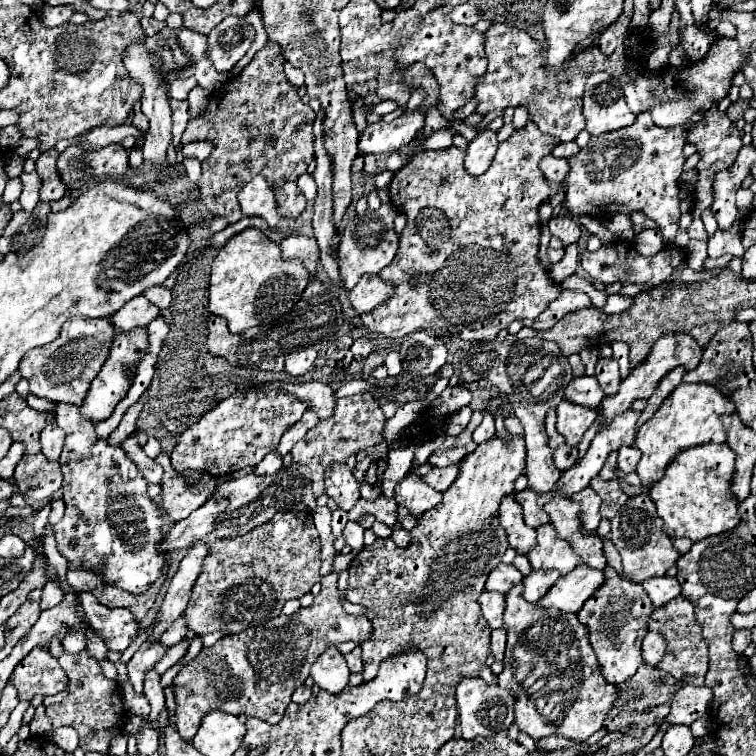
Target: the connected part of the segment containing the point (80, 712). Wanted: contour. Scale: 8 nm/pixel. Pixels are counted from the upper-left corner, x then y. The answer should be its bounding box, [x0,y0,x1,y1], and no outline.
[46,649,126,753]

